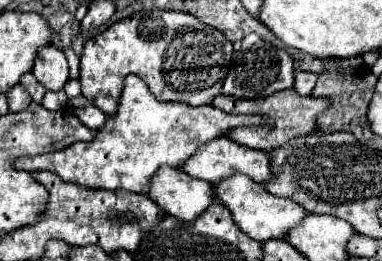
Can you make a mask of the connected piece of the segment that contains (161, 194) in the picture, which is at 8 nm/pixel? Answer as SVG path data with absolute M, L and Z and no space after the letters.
M161 166L149 184L149 198L169 216L191 222L213 204L213 186L179 168Z

